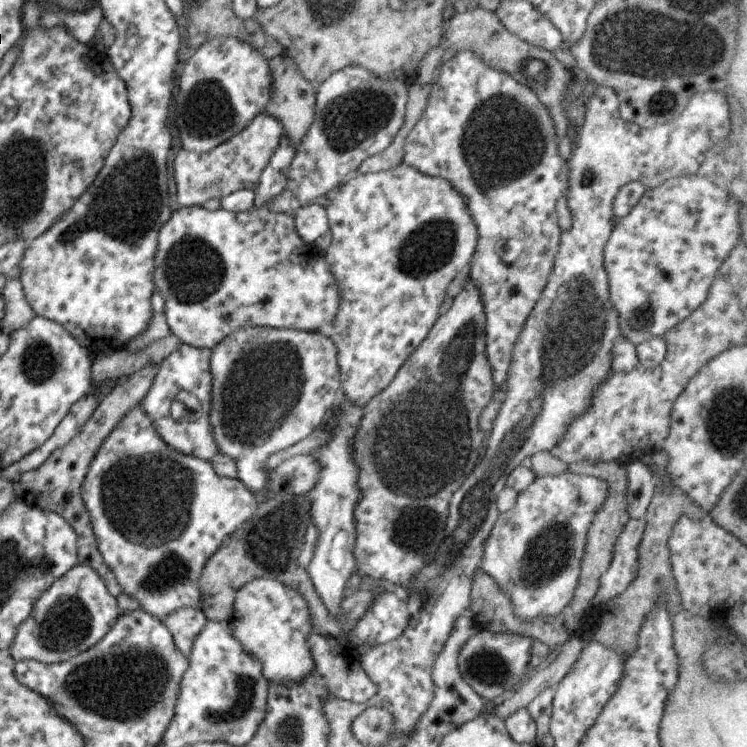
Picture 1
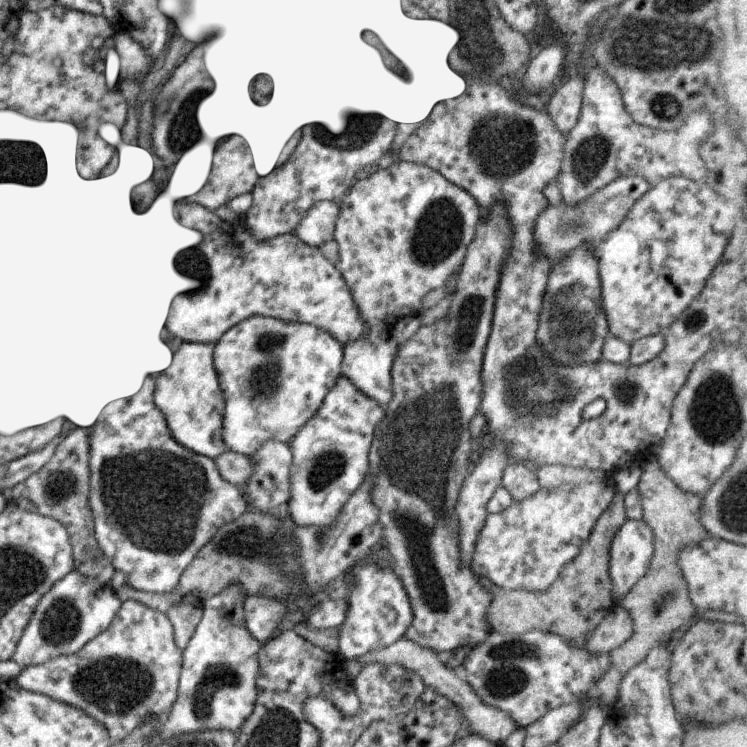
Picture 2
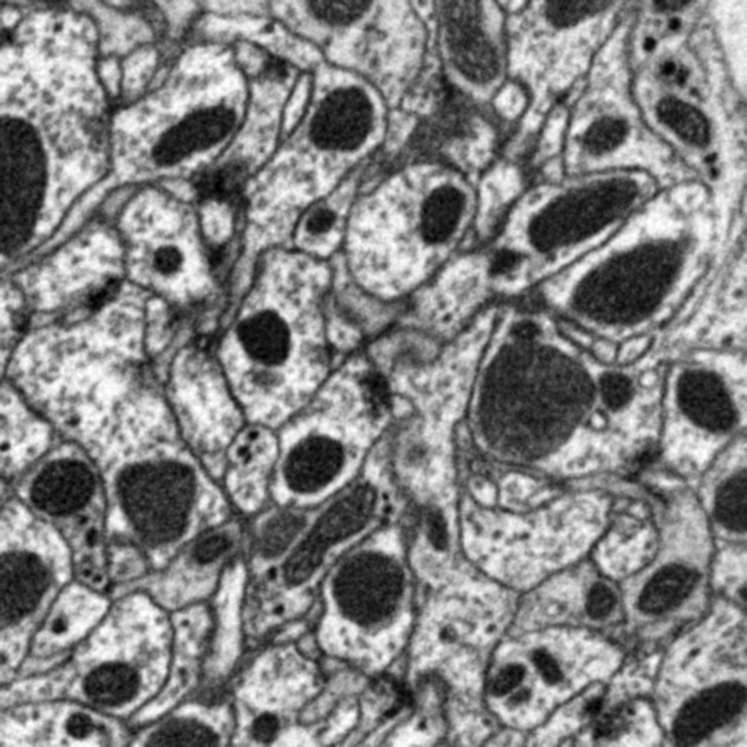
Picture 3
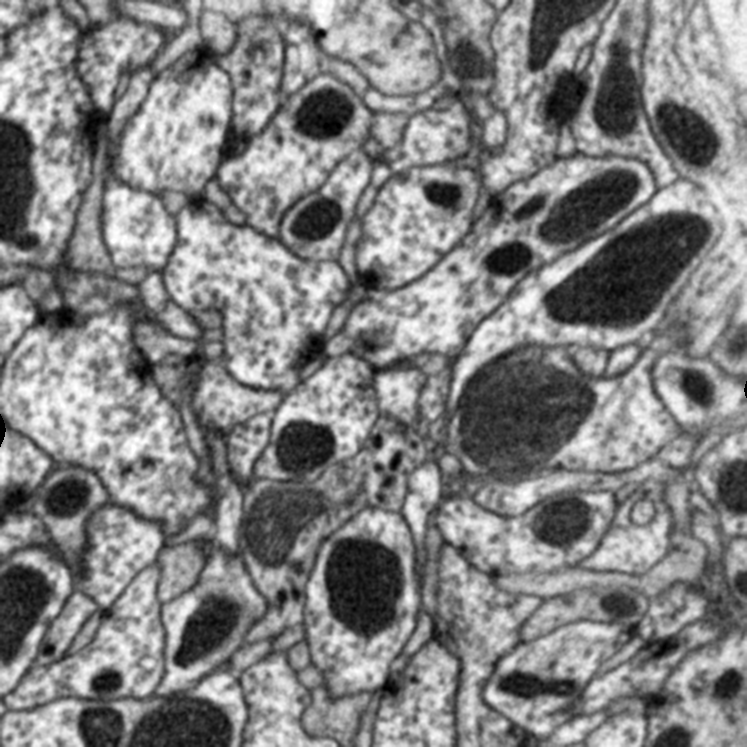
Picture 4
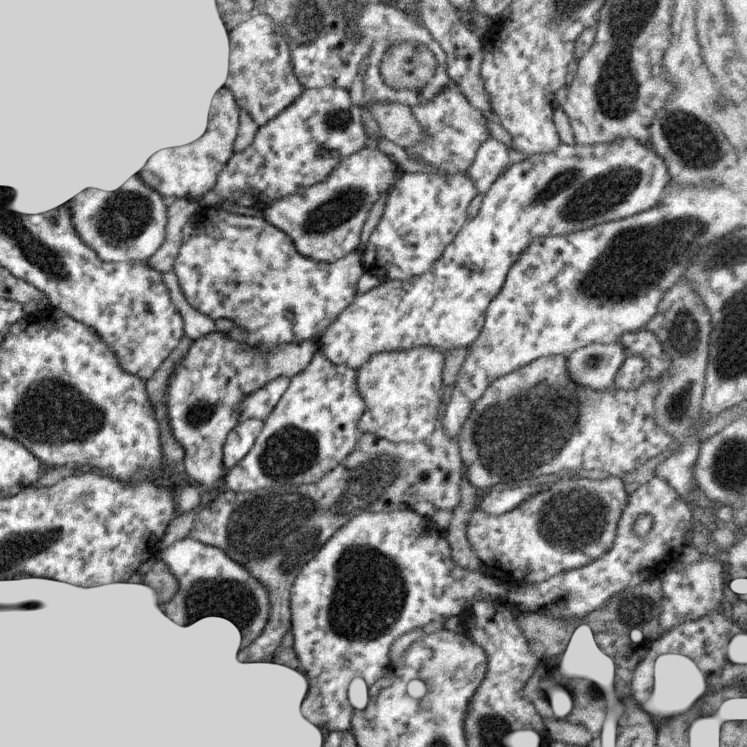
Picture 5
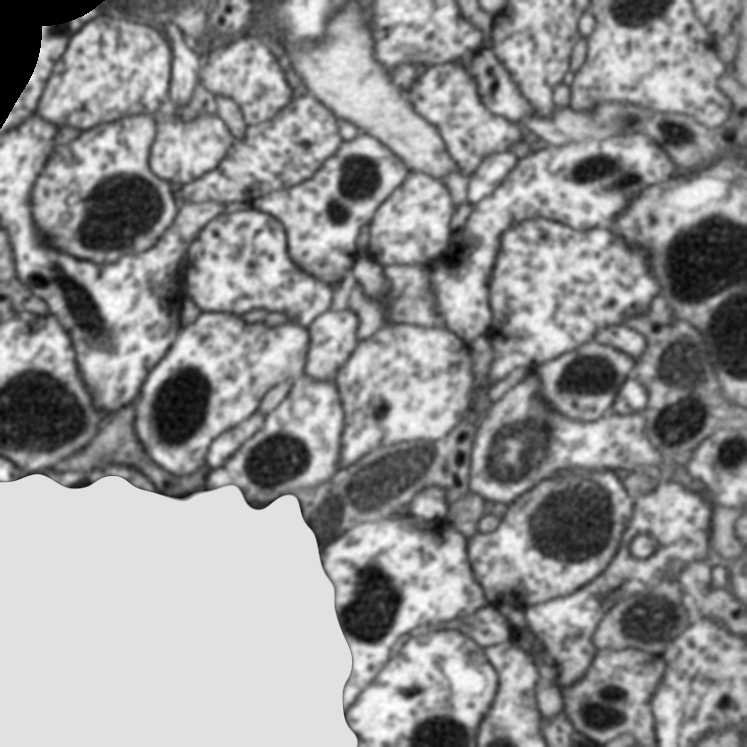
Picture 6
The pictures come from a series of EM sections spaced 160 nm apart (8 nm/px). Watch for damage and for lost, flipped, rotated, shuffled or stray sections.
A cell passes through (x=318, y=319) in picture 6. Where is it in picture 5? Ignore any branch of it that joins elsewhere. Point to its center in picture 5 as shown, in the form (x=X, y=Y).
(x=557, y=193)

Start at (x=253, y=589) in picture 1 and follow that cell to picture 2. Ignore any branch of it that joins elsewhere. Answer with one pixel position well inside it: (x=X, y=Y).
(x=261, y=616)

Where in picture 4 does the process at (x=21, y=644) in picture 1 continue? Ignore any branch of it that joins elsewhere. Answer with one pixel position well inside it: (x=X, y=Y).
(x=56, y=640)

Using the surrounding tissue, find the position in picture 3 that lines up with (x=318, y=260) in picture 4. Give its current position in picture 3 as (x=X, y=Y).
(x=323, y=256)

